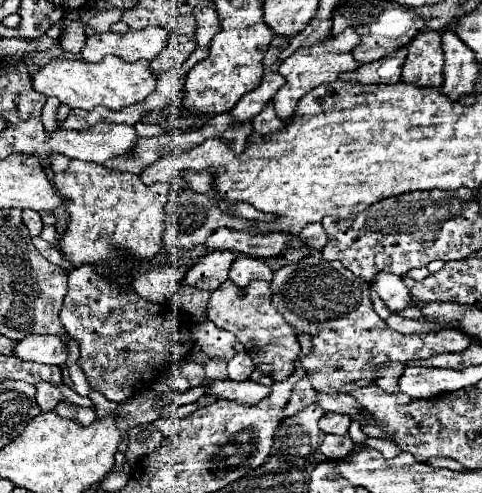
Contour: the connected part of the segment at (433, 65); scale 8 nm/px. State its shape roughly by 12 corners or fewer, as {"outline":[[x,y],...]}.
{"outline":[[436,31],[408,45],[402,81],[442,87],[444,53]]}

